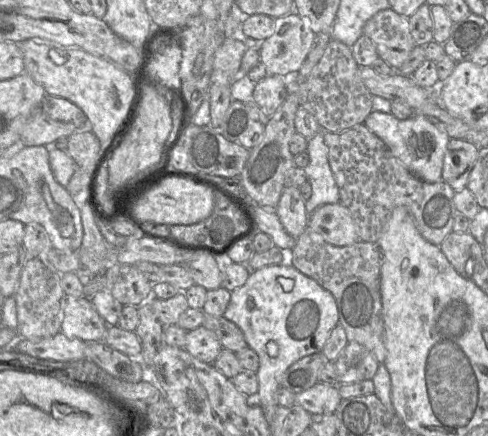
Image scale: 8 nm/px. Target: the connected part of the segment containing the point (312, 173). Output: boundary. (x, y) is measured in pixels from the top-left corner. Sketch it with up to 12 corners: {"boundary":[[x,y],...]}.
{"boundary":[[324,130],[308,140],[304,168],[312,187],[305,208],[340,202]]}

